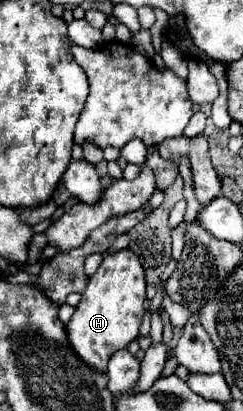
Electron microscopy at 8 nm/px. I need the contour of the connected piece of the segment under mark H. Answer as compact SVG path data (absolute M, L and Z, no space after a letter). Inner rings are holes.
M129 248L105 254L99 270L87 280L81 302L67 324L67 336L77 356L89 366L105 372L117 348L127 348L127 344L139 336L145 304L145 274L139 256Z

